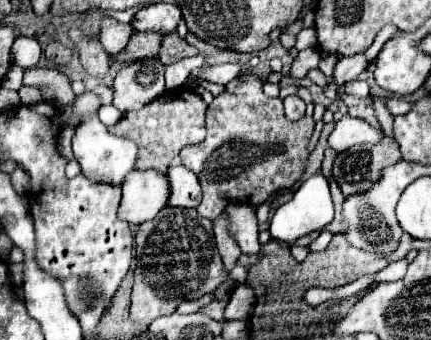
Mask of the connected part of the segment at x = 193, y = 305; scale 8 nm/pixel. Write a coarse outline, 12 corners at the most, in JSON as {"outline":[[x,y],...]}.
{"outline":[[208,293],[197,300],[182,300],[176,311],[179,314],[197,312],[214,299]]}

